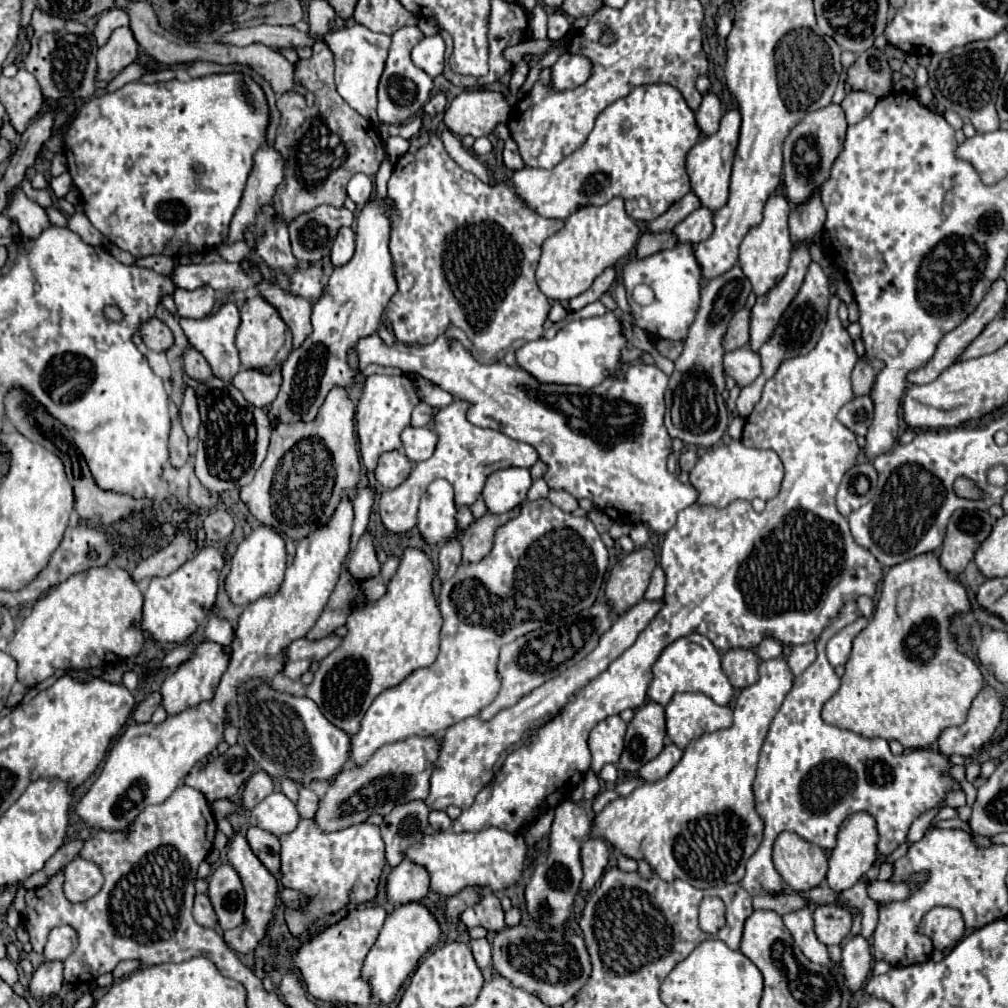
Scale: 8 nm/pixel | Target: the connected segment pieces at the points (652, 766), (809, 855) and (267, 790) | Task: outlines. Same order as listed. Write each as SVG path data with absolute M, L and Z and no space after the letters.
M668 745L668 747L664 747L664 751L658 757L654 757L646 765L642 765L636 773L624 771L624 777L630 779L630 777L638 775L638 777L642 777L644 781L650 781L650 783L660 781L662 777L666 777L674 769L674 765L680 761L680 757L682 757L682 751L676 745Z
M790 831L778 835L772 861L782 881L794 891L806 891L820 885L828 869L826 853Z
M258 771L254 773L246 785L244 785L244 791L242 791L242 809L248 811L250 807L258 805L266 795L270 795L274 791L274 781L272 777L266 773L266 771Z

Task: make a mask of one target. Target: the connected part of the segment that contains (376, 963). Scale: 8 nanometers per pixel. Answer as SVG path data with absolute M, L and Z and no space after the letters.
M410 901L404 905L398 905L384 921L384 927L374 943L374 947L370 949L366 961L364 961L364 969L362 975L372 983L374 987L374 995L384 1001L390 1003L398 989L402 987L402 983L410 977L410 973L416 969L420 957L434 947L438 941L442 939L442 929L440 923L436 921L436 917L430 913L430 909L420 903L420 901Z

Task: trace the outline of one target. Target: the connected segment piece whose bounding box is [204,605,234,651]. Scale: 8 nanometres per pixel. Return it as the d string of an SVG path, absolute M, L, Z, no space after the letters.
M214 605L208 615L209 619L208 625L206 625L206 631L204 631L204 639L206 639L206 641L216 641L216 643L220 643L226 651L230 651L230 643L232 643L232 639L234 639L234 629L232 629L232 625L230 625L226 619L216 617L216 611L217 606Z

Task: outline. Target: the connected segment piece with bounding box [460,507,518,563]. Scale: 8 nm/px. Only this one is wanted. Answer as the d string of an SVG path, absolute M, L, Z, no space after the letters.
M518 507L510 513L504 513L502 517L486 513L482 519L476 519L462 535L462 563L478 563L486 553L490 553L494 529L502 525L502 521L508 521L514 513L518 513Z

